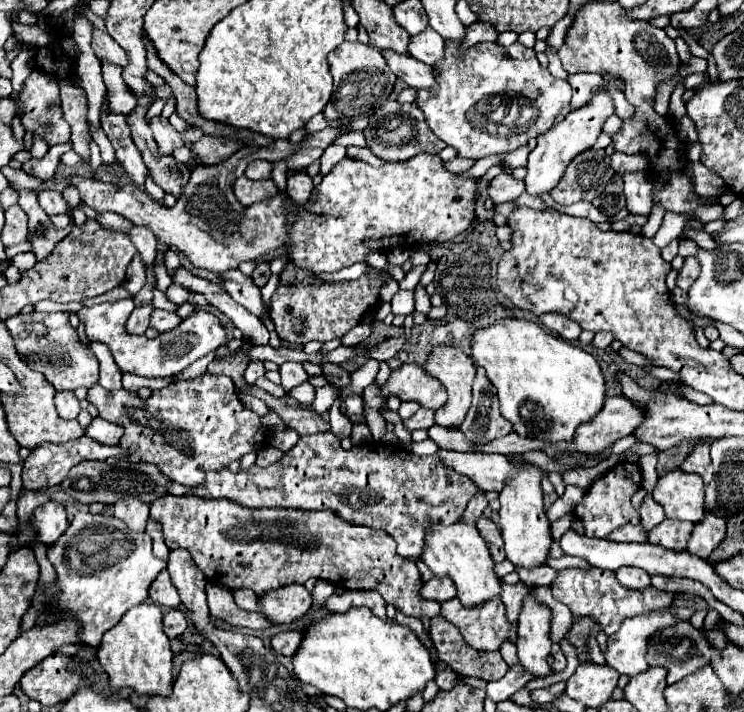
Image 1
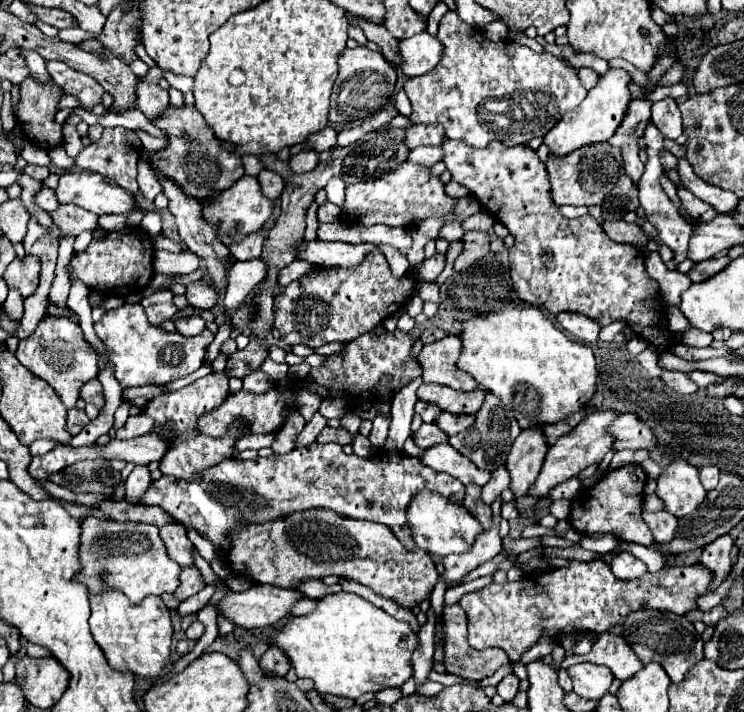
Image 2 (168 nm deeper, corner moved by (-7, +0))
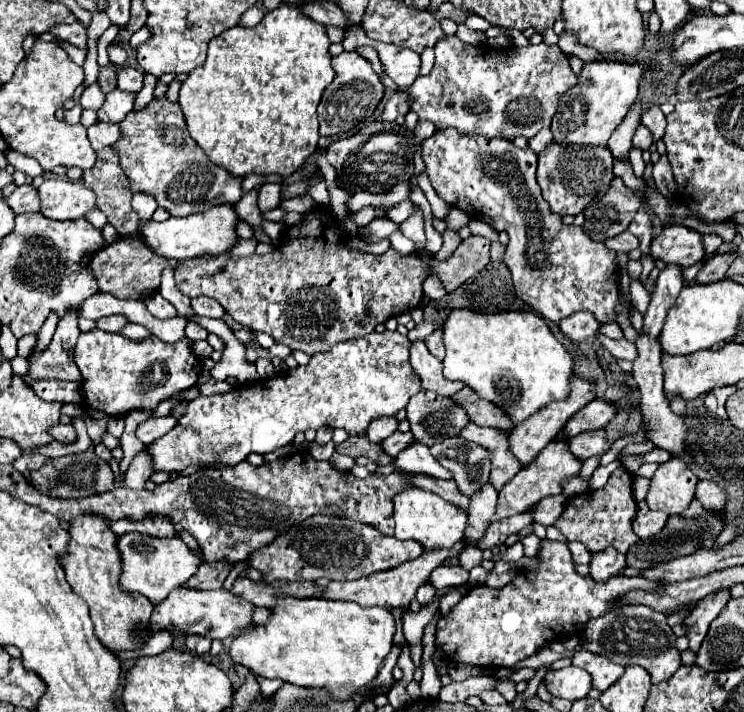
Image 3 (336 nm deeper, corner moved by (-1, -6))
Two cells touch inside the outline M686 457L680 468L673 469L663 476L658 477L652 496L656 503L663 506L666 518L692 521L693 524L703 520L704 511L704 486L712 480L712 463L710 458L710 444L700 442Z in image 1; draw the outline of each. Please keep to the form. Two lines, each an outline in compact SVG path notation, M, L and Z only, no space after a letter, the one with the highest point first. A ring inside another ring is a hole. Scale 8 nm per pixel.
M700 442L686 457L680 468L686 473L694 473L703 478L704 486L712 480L712 463L710 458L710 444Z
M681 468L673 469L658 477L652 496L663 506L666 518L692 521L703 520L704 482L700 475L686 473Z

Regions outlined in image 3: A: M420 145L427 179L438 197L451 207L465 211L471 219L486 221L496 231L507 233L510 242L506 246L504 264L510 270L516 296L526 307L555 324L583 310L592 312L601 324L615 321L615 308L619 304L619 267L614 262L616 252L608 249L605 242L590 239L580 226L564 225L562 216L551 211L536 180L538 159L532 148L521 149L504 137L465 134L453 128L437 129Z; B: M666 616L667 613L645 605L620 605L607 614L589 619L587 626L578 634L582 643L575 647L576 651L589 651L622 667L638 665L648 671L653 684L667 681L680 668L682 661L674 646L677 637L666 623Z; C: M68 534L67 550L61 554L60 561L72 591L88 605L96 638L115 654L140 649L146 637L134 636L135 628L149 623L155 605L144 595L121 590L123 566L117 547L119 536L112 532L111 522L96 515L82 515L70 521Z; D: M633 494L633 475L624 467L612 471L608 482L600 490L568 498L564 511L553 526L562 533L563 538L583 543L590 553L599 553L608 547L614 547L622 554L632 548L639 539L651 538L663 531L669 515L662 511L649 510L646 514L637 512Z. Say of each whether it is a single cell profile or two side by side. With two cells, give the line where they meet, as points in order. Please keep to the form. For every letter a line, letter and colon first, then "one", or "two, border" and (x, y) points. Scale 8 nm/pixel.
A: one
B: one
C: one
D: two, border (637, 512), (633, 516), (631, 527), (639, 538)

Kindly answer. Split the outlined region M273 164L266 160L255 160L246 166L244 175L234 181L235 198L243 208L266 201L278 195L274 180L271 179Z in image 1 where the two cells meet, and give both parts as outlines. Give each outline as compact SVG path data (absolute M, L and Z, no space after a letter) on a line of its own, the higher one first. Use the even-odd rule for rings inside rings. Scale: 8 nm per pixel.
M255 160L246 166L244 174L251 180L266 180L271 179L271 171L273 164L266 160Z
M240 175L234 181L233 192L235 198L243 208L250 207L254 203L266 201L278 195L277 187L273 179L251 180L247 176Z

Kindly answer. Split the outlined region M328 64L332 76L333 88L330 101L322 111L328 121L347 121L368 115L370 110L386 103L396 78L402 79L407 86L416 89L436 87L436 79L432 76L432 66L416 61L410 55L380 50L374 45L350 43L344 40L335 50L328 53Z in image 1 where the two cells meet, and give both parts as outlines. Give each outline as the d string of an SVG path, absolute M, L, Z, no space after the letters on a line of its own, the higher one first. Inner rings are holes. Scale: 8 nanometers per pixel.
M344 40L335 50L328 53L327 59L333 88L330 101L322 111L326 120L341 122L353 120L361 115L368 115L370 110L386 103L393 91L396 76L388 69L380 49L374 45Z
M381 50L387 62L388 69L396 78L402 79L407 86L416 89L431 89L436 87L436 79L432 76L432 66L416 61L410 55Z

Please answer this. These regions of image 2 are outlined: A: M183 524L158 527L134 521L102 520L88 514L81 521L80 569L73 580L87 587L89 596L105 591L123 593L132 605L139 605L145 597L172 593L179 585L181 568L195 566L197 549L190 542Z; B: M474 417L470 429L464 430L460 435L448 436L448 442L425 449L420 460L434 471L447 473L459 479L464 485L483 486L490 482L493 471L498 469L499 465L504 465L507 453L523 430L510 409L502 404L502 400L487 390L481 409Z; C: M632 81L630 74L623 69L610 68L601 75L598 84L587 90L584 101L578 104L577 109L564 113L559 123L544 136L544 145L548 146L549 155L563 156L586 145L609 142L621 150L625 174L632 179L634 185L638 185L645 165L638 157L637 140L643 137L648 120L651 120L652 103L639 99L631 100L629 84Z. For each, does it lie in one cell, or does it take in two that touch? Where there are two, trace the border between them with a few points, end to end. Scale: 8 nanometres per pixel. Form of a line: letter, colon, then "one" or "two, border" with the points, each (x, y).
A: two, border (159, 530), (159, 536), (165, 544), (168, 556), (181, 567)
B: two, border (447, 443), (467, 456), (480, 468), (488, 469), (492, 472)
C: two, border (631, 100), (628, 103), (623, 119), (608, 139), (609, 141)

